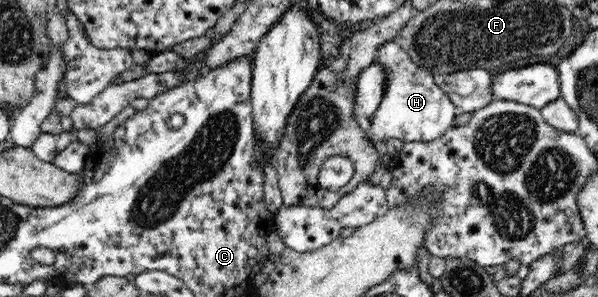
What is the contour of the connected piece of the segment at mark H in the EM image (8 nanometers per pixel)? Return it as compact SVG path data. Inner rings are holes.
M389 40L378 47L376 63L384 67L386 80L381 103L372 115L372 121L365 125L366 137L371 146L379 141L395 137L401 141L433 141L454 127L459 112L450 97L435 84L433 75L419 67L409 54L395 42Z

